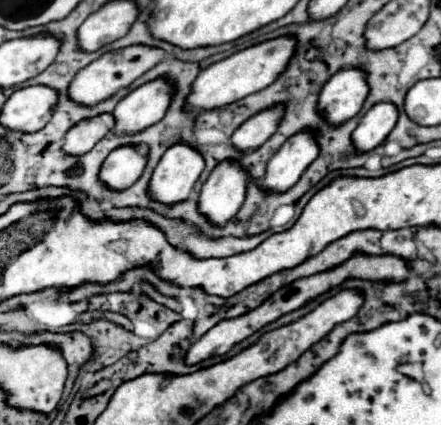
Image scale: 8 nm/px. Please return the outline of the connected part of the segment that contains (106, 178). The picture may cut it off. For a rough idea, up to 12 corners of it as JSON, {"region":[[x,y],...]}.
{"region":[[130,146],[110,152],[98,176],[122,192],[140,178],[146,158]]}

